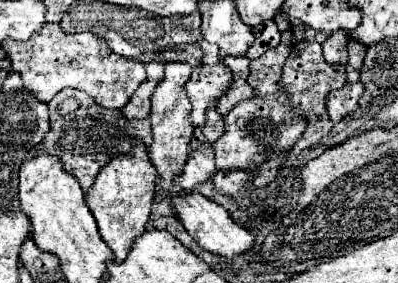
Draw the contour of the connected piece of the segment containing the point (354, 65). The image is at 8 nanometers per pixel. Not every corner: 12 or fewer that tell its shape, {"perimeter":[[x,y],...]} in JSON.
{"perimeter":[[349,43],[349,63],[345,65],[347,83],[359,81],[365,47]]}

